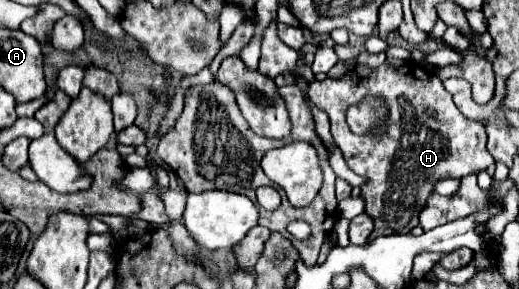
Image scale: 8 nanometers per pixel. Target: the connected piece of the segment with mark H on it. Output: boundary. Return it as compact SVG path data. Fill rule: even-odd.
M407 62L399 68L381 64L377 70L355 66L341 80L325 78L323 82L311 82L307 94L315 106L329 114L331 134L343 152L347 166L355 174L369 180L363 186L363 196L365 210L373 218L375 230L367 242L377 236L411 232L419 222L419 212L431 196L433 182L443 178L463 178L465 174L481 172L493 164L493 156L485 146L487 134L483 124L465 118L453 104L453 98L449 98L449 92L443 88L441 80L433 72L413 62ZM367 96L383 98L387 102L385 134L359 136L348 129L347 108ZM425 106L437 110L437 118L441 118L441 122L425 118Z

